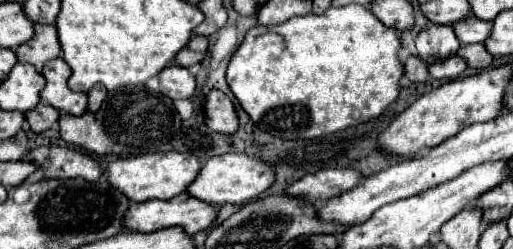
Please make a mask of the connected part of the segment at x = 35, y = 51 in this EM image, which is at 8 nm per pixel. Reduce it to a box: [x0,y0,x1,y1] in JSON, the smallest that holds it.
[16,23,62,71]

